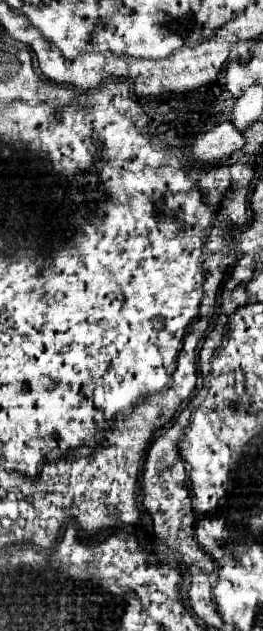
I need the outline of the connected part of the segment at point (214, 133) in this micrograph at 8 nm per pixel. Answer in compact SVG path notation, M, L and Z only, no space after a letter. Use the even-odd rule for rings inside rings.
M220 123L212 131L206 131L194 141L194 157L198 161L224 161L230 153L242 149L244 137L232 123Z

